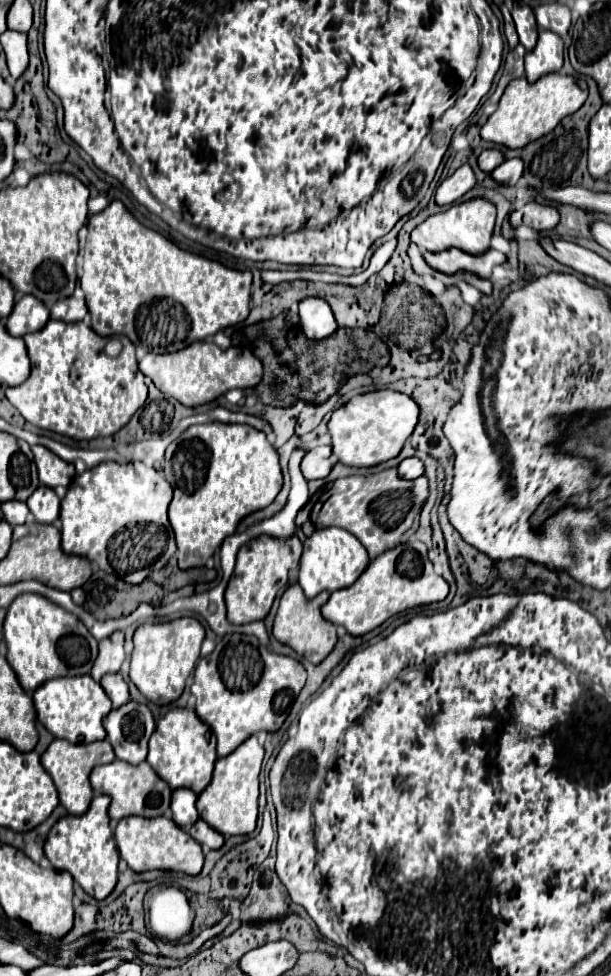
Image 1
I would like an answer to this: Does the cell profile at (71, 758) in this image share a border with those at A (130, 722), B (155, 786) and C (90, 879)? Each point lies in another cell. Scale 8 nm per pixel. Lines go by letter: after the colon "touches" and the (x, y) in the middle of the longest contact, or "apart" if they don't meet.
A: touches (111, 746)
B: touches (90, 773)
C: touches (83, 812)

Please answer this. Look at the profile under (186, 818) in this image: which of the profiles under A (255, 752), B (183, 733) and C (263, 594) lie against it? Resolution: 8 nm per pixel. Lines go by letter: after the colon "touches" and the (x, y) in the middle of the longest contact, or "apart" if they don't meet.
A: touches (196, 807)
B: touches (187, 788)
C: apart

